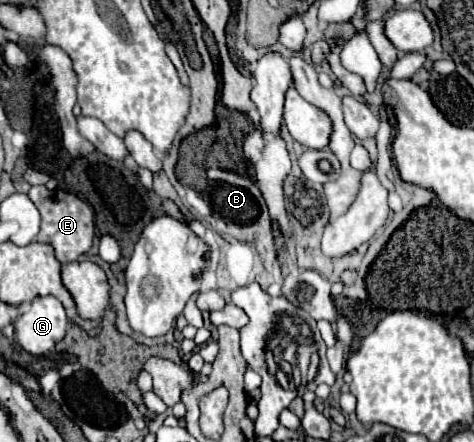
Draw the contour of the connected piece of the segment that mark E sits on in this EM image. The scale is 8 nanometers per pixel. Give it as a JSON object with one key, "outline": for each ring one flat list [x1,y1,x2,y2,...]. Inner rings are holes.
{"outline":[[44,185,30,187,28,197,32,199,32,203,38,207,38,211,42,215,42,225,40,225,40,233,38,233,36,241,52,245,56,251,56,259,60,263,78,261,78,257,82,257,84,253,90,251,96,227,94,227,94,211,90,209,88,203,78,199,74,193,66,193,66,191,54,195]]}

